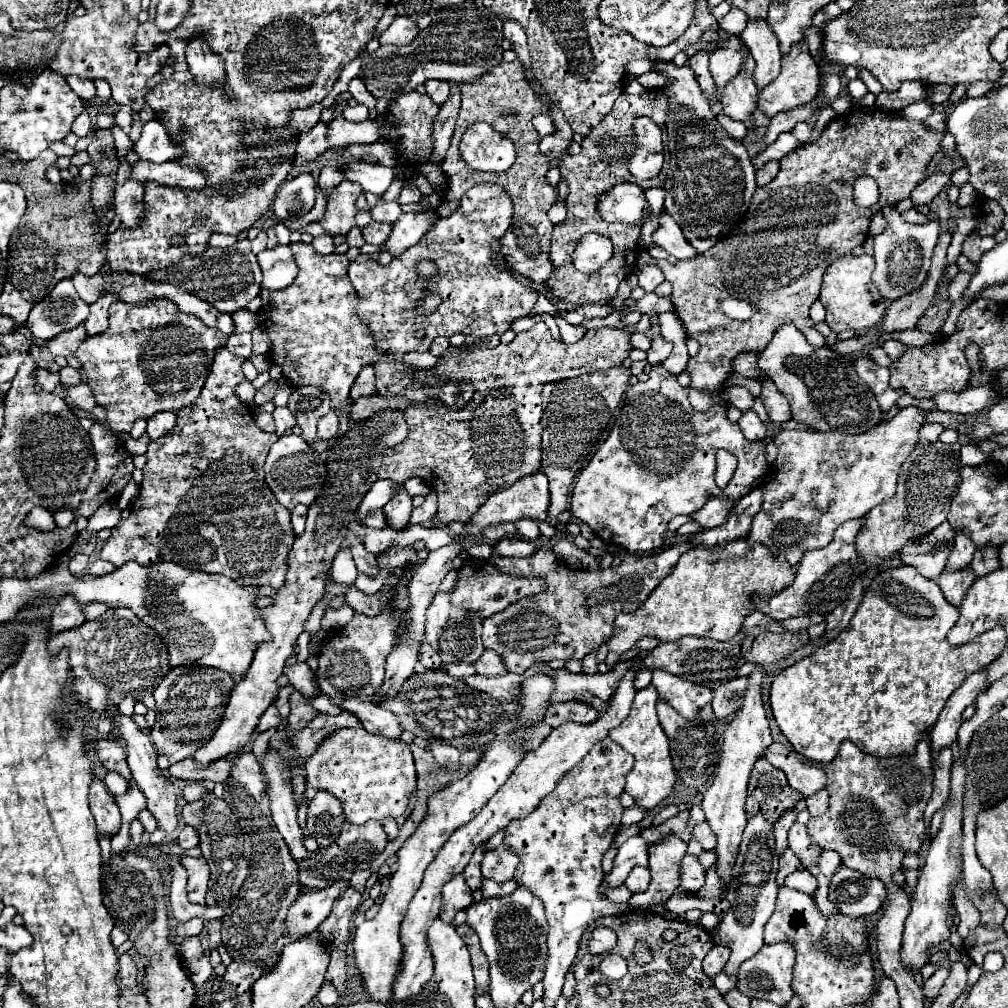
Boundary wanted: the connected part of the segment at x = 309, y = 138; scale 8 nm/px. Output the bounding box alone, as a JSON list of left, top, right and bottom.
[293,121,329,167]

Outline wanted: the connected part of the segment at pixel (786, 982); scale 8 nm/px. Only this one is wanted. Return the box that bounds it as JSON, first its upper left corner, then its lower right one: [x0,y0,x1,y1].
[737,943,795,1007]

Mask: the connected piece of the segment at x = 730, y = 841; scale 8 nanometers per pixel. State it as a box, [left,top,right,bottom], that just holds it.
[701,665,773,885]

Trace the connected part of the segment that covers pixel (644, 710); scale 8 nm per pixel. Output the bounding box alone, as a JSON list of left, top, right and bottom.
[609,685,675,809]

